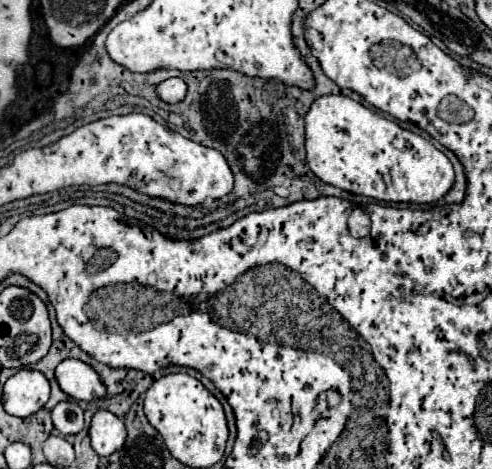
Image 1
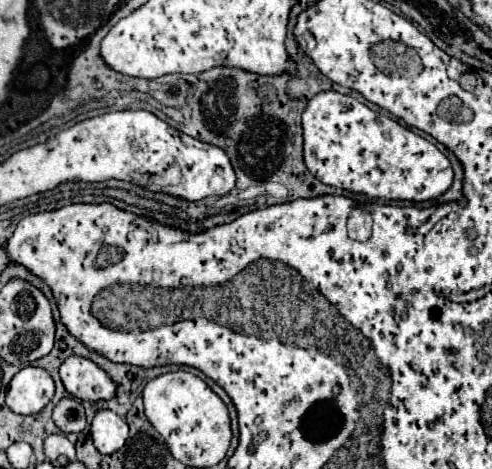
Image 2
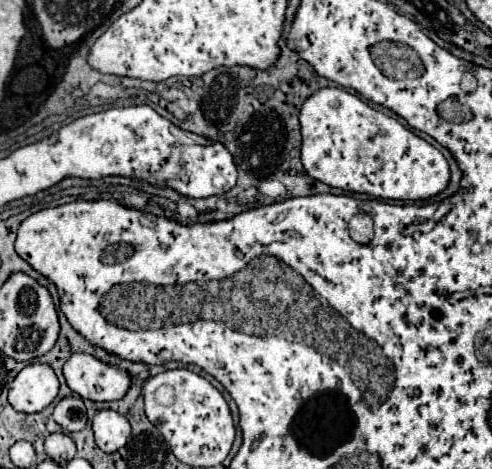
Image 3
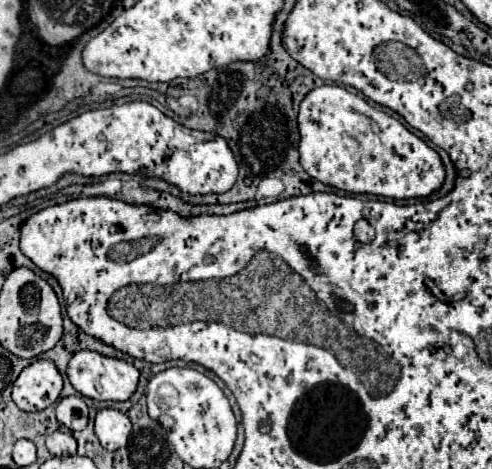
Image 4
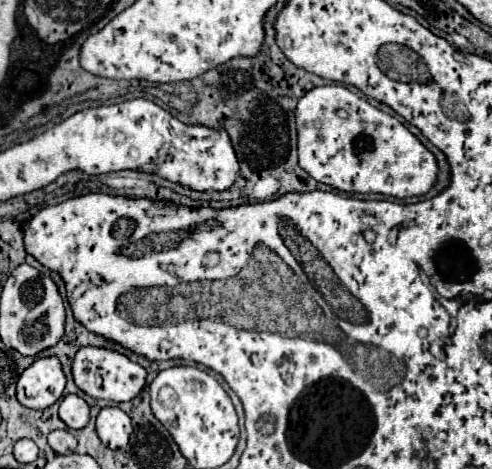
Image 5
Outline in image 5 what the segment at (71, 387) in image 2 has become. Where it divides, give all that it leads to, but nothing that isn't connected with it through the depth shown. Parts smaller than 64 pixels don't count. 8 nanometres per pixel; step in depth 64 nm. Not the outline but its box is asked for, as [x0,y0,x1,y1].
[72,348,148,402]

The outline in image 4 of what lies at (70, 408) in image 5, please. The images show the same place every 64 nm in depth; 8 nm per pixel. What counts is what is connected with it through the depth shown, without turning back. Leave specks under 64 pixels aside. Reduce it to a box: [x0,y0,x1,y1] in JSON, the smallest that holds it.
[56,396,88,430]

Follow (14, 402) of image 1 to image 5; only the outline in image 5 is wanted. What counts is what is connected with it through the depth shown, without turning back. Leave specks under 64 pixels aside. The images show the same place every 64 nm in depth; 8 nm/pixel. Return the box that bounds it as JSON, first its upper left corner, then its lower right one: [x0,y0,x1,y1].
[16,356,66,410]

